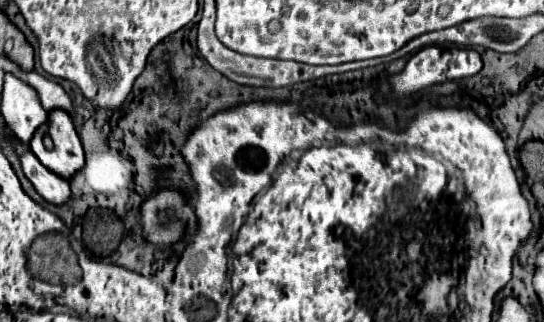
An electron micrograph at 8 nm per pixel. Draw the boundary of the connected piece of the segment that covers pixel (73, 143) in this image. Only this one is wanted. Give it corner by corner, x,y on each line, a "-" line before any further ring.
64,110
50,112
44,132
52,138
54,150
46,150
44,144
32,142
30,150
50,172
62,176
64,180
70,180
70,176
74,176
74,172
84,166
84,150
72,118
66,116

